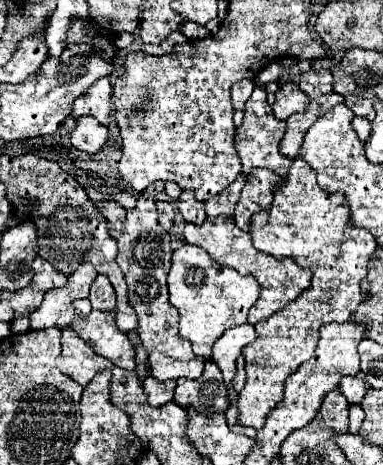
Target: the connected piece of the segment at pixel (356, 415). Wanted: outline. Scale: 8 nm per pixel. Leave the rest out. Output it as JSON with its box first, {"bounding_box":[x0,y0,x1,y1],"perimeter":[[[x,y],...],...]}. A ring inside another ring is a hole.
{"bounding_box":[349,404,363,434],"perimeter":[[[353,404],[353,406],[349,408],[349,432],[357,434],[359,428],[361,428],[361,422],[363,422],[363,408]]]}

